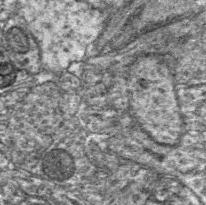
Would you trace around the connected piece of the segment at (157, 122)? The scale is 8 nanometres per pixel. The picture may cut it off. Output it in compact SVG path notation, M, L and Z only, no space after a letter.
M153 54L138 57L131 65L127 79L131 96L129 112L137 125L156 142L168 146L177 145L184 132L183 116L178 104L178 86L167 58Z

